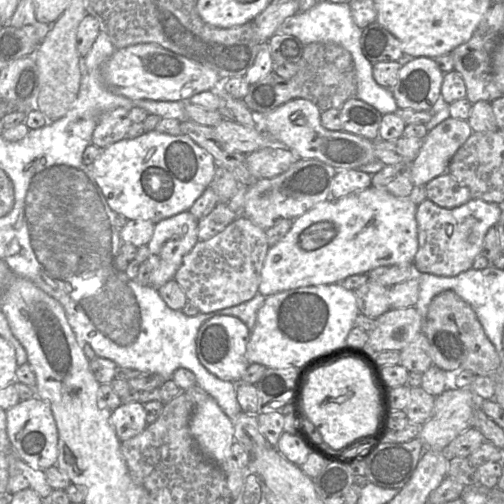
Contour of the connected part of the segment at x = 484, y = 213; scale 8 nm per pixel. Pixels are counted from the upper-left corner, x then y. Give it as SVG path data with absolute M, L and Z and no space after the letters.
M472 198L467 203L452 209L442 208L432 201L425 199L416 209L418 227L418 250L414 258L415 273L429 273L437 276L454 277L472 268L473 262L481 254L487 231L496 227L502 209L499 204L485 202Z

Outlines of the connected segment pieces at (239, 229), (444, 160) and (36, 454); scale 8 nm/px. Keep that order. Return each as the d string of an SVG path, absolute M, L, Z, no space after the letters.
M241 216L211 239L198 241L183 257L174 279L185 292L187 300L201 313L236 306L258 293L269 248L266 231Z
M452 117L428 131L417 157L412 162L413 185L426 185L447 172L452 157L471 134L472 129L467 120Z
M35 396L6 411L8 438L19 456L32 468L46 470L57 465L58 430L49 402Z

